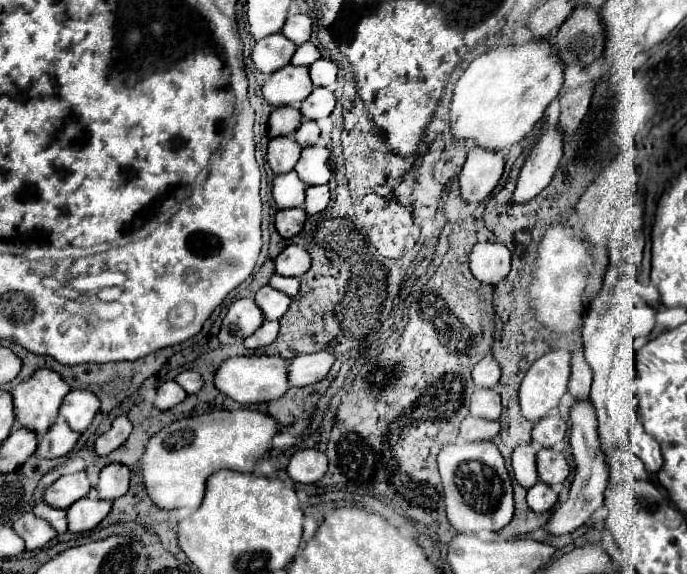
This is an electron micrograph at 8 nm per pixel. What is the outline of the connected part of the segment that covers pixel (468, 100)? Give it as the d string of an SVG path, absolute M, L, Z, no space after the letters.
M526 42L520 46L506 46L490 50L476 60L470 62L470 66L464 70L460 80L456 82L454 96L450 102L450 132L456 140L472 140L484 150L496 150L496 152L508 152L510 146L518 144L522 138L526 138L536 122L544 116L544 110L548 104L558 96L564 82L564 66L558 66L554 62L554 54L550 54L550 42Z

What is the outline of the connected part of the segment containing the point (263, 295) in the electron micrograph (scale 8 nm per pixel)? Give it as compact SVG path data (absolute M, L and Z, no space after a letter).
M262 286L256 296L254 296L258 308L262 310L266 320L280 320L284 316L284 312L290 306L290 298L278 290L274 290L272 286Z

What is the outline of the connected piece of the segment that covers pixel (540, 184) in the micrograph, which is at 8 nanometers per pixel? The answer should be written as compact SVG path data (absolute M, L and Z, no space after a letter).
M552 126L542 134L540 142L532 148L526 164L522 166L512 202L528 202L536 198L550 184L560 160L562 160L562 132Z

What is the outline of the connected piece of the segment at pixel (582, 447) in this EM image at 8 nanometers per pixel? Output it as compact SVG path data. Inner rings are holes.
M578 402L572 408L570 420L572 420L570 444L572 444L572 454L574 454L574 462L576 462L576 476L570 486L568 500L564 504L560 504L558 510L554 510L552 518L546 524L546 530L554 536L562 536L562 534L568 534L568 532L580 528L602 506L604 490L608 486L608 462L606 462L606 454L600 448L598 422L596 422L596 414L594 414L594 408L590 406L590 402Z

